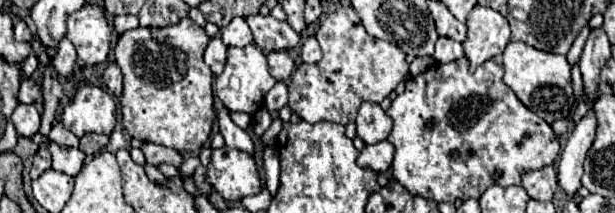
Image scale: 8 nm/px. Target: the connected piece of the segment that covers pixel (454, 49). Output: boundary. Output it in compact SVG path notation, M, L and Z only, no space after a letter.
M438 37L436 53L434 53L434 59L438 63L450 63L450 61L456 61L460 57L464 57L464 51L462 51L462 45L458 41L452 41L448 37Z

